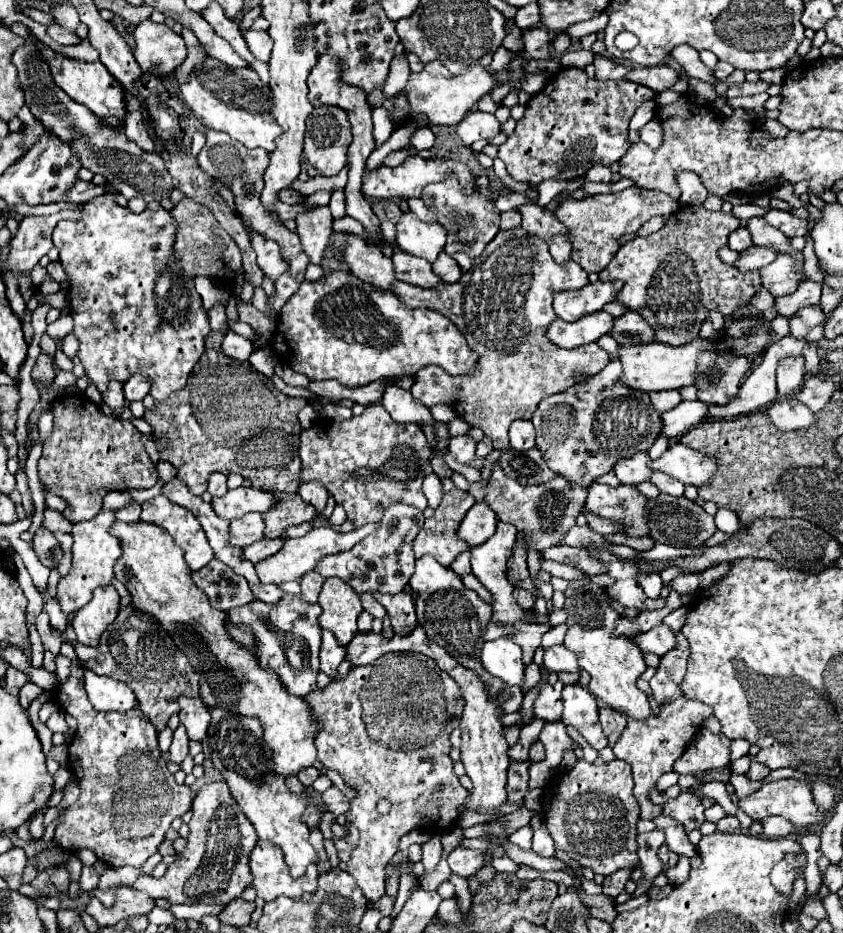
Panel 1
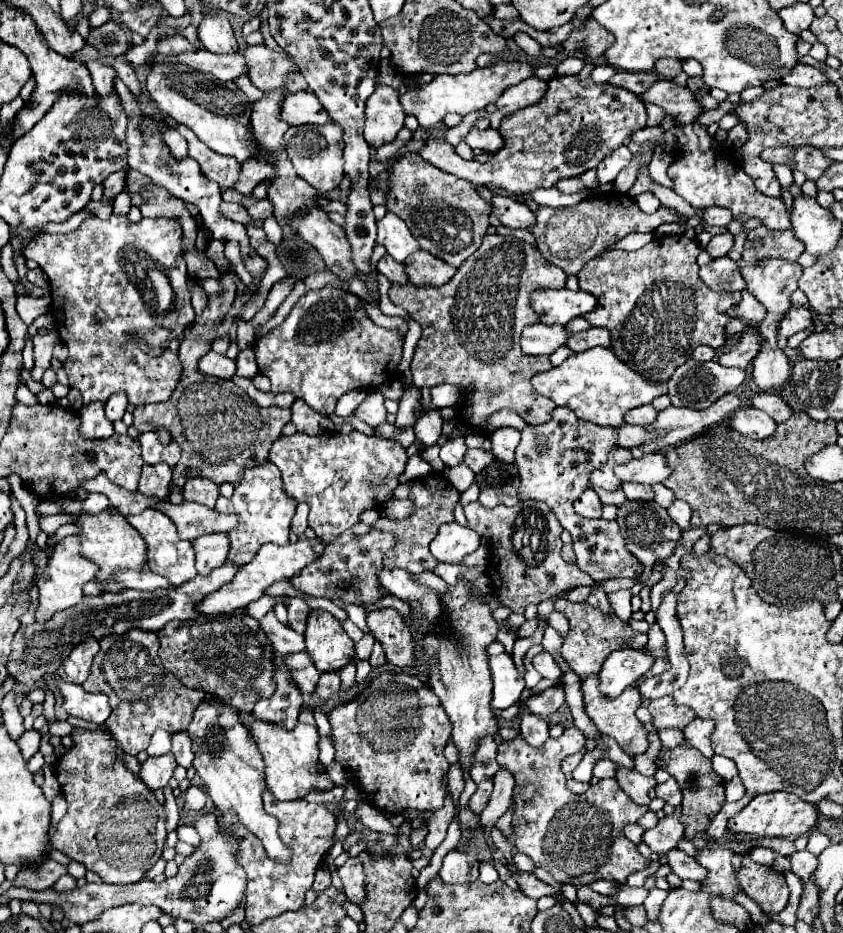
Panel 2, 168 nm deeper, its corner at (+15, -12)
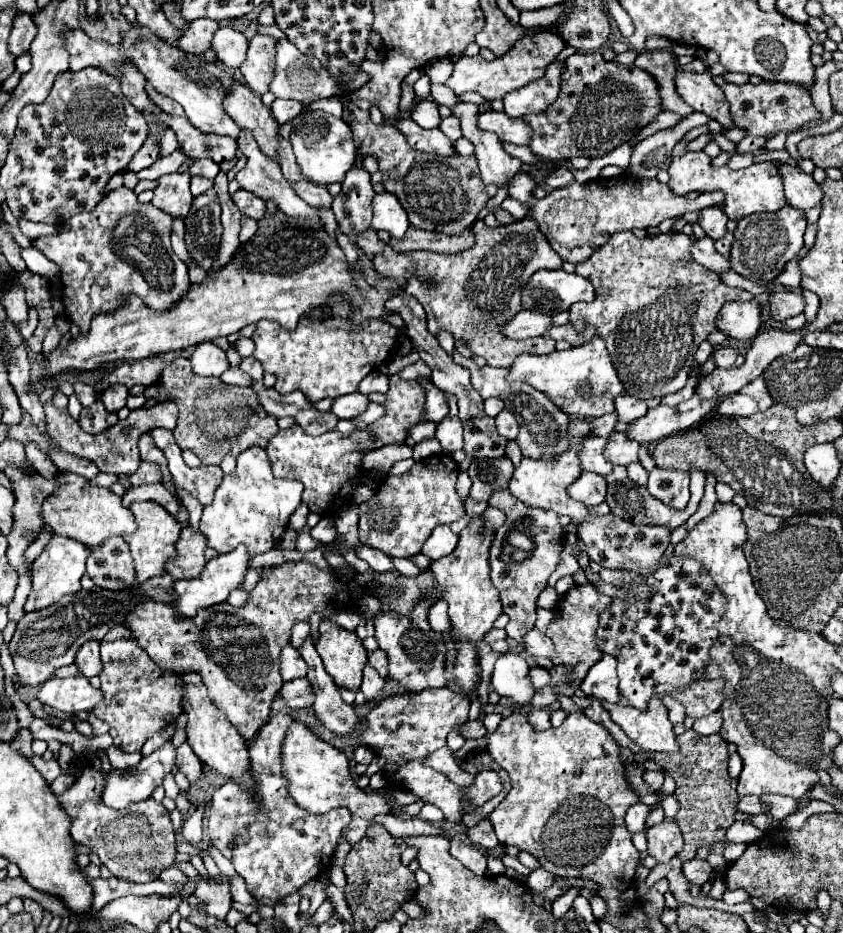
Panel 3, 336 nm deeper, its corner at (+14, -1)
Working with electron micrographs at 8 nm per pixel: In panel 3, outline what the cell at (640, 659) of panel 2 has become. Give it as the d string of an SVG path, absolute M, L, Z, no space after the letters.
M605 655L597 665L593 665L581 685L583 693L587 697L593 697L597 701L609 701L609 703L619 703L619 689L617 689L617 659L611 655Z

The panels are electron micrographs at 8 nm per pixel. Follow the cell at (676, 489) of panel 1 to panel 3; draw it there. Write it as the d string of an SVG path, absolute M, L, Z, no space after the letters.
M633 463L633 465L629 465L627 467L627 473L629 473L629 479L633 481L633 483L637 483L637 485L647 485L647 471L645 471L645 467L641 465L641 463Z

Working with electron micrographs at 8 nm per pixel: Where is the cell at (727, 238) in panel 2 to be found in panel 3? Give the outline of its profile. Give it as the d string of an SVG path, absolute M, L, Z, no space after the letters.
M707 207L697 217L697 223L711 239L721 239L727 233L727 227L725 227L727 221L729 221L727 215L719 207Z

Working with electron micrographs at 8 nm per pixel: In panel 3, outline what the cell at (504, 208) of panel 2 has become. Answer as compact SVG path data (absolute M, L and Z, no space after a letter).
M457 103L453 107L453 117L459 119L463 137L469 139L475 147L475 157L479 161L483 181L497 183L499 187L503 187L503 185L509 187L511 177L521 169L523 161L505 153L503 143L497 139L497 135L493 135L489 131L481 131L475 125L475 121L479 117L479 105Z

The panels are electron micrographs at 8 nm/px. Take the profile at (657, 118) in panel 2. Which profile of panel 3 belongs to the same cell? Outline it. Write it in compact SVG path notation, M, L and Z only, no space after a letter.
M641 51L633 63L635 67L651 73L659 83L659 93L663 99L663 109L675 111L679 115L691 115L695 109L691 109L687 103L683 103L681 95L677 95L673 77L677 75L677 63L675 55L671 51Z

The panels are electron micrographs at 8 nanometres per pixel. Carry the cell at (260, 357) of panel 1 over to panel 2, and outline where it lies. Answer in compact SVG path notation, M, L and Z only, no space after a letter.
M234 376L232 382L236 386L240 386L258 406L292 406L292 402L296 400L294 394L274 394L274 392L262 392L258 390L250 378L242 378L242 376Z

